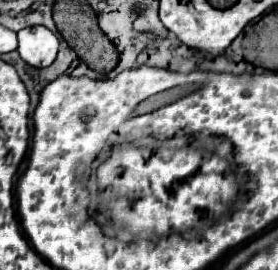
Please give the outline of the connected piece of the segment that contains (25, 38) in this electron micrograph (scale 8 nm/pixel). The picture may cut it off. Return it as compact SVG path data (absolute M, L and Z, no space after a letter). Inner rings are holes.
M38 25L18 31L18 53L32 67L48 67L58 53L58 37Z

